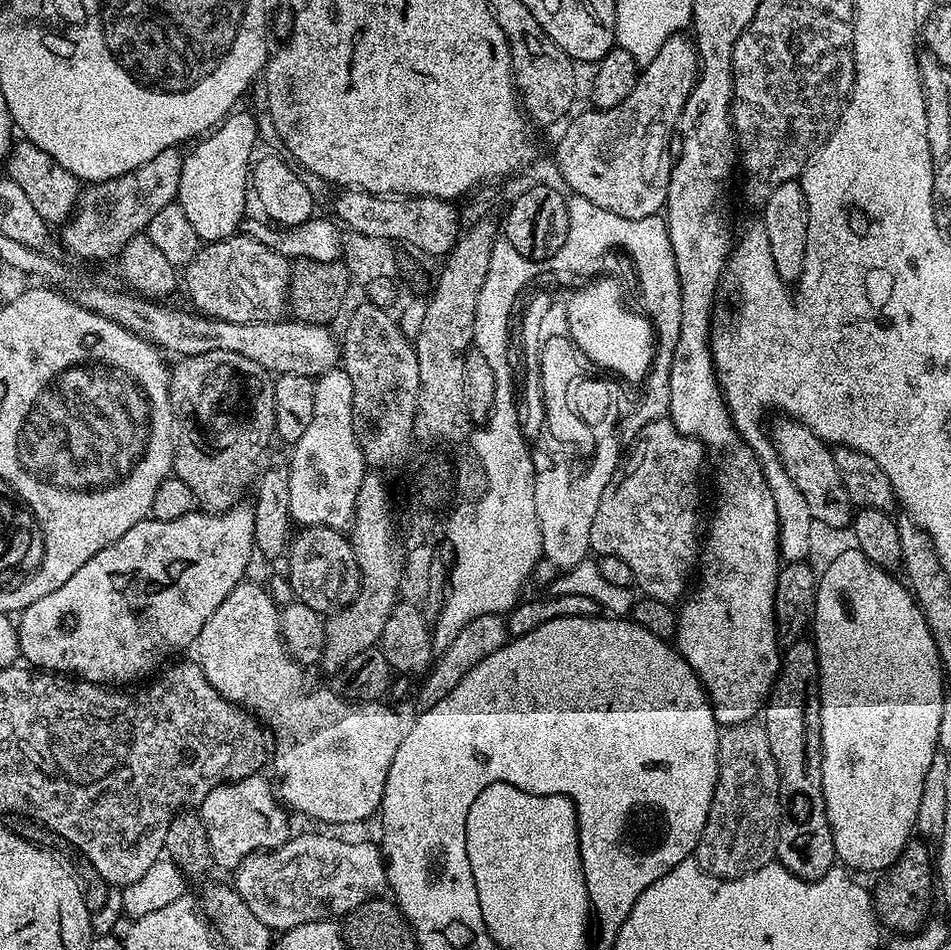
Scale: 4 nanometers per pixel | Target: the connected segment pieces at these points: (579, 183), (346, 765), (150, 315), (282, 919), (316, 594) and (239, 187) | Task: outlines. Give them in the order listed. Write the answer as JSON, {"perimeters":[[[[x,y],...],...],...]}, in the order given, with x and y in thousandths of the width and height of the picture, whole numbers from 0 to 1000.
{"perimeters":[[[[712,36],[698,45],[683,66],[676,68],[666,97],[652,111],[644,115],[624,113],[620,118],[601,122],[596,127],[597,136],[585,152],[585,177],[590,187],[601,197],[600,201],[653,229],[683,229],[691,226],[702,207],[702,193],[709,172],[709,140],[715,129],[715,118],[723,106],[733,79],[731,45],[725,39],[722,42],[719,36]]],[[[253,613],[250,617],[246,617],[246,621],[242,621],[242,625],[238,625],[238,634],[233,634],[233,638],[229,638],[229,642],[225,642],[225,646],[221,646],[221,651],[217,651],[217,659],[212,659],[204,679],[204,686],[210,689],[208,692],[210,704],[215,706],[215,712],[221,718],[221,722],[225,722],[225,726],[233,735],[260,746],[284,772],[285,778],[288,780],[288,791],[284,796],[284,808],[290,812],[291,818],[289,817],[289,820],[292,822],[292,838],[308,856],[310,856],[309,854],[317,855],[318,858],[325,859],[328,863],[338,863],[341,867],[374,867],[377,863],[389,862],[390,859],[392,862],[400,854],[402,836],[406,832],[406,815],[410,815],[410,802],[414,802],[414,793],[419,791],[419,785],[425,776],[427,769],[426,759],[423,754],[411,754],[410,751],[404,752],[402,744],[396,739],[367,737],[365,733],[356,727],[353,727],[354,729],[348,728],[345,724],[335,724],[334,721],[328,720],[327,714],[320,708],[323,707],[321,700],[314,699],[304,688],[303,681],[299,678],[299,673],[294,666],[295,641],[290,633],[286,631],[285,622],[279,616],[277,619],[273,615],[261,614]]],[[[88,303],[79,308],[78,315],[87,324],[107,331],[124,340],[132,339],[156,354],[164,354],[169,362],[189,371],[217,371],[220,366],[233,366],[242,373],[254,373],[254,377],[263,377],[271,381],[280,391],[287,394],[318,394],[333,397],[354,386],[360,379],[360,362],[348,348],[348,344],[340,341],[319,341],[310,335],[295,335],[280,339],[238,339],[225,337],[221,333],[206,326],[191,328],[185,324],[175,324],[174,319],[150,314],[136,306],[116,307],[109,303]]],[[[336,876],[308,879],[297,891],[260,901],[246,922],[248,939],[267,958],[267,966],[294,983],[327,968],[361,965],[408,935],[406,902],[396,889],[356,884]]],[[[336,552],[317,555],[304,572],[302,589],[301,609],[308,628],[332,644],[348,646],[356,643],[379,623],[376,589],[372,585],[369,569],[356,557],[339,555]]],[[[245,117],[231,127],[226,137],[213,144],[211,152],[206,152],[193,166],[191,187],[189,188],[189,205],[187,213],[191,221],[196,221],[196,229],[200,229],[200,238],[204,238],[211,254],[222,255],[236,253],[239,248],[249,247],[254,233],[258,231],[257,218],[263,215],[263,174],[266,172],[265,159],[269,156],[269,126],[261,118]]]]}

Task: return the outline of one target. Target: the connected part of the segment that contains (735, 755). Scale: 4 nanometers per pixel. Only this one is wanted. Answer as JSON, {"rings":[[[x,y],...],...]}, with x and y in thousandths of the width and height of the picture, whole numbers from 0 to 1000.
{"rings":[[[788,760],[785,762],[767,762],[758,769],[757,773],[757,803],[753,809],[753,831],[749,837],[749,847],[747,848],[747,857],[742,861],[742,869],[738,874],[738,882],[734,886],[730,898],[730,904],[740,918],[744,918],[749,922],[754,922],[757,926],[771,926],[777,922],[789,920],[793,916],[801,916],[801,912],[813,908],[816,905],[816,885],[820,883],[820,816],[818,811],[813,806],[812,793],[808,791],[808,771],[803,766],[802,761]]]}

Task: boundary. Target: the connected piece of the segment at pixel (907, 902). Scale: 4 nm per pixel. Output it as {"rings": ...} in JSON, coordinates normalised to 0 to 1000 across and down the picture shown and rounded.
{"rings":[[[956,886],[951,898],[942,904],[941,909],[928,919],[926,928],[919,935],[919,955],[921,963],[931,978],[939,977],[942,983],[964,981],[977,967],[976,959],[980,956],[982,943],[982,901],[976,898],[972,888]]]}

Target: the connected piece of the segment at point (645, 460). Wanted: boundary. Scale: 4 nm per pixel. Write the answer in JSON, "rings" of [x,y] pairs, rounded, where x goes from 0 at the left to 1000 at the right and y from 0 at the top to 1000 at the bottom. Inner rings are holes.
{"rings":[[[702,440],[683,444],[683,448],[675,452],[669,460],[664,472],[671,474],[670,467],[675,467],[673,491],[667,497],[662,497],[662,501],[656,503],[654,509],[637,512],[629,528],[629,541],[625,541],[625,554],[620,554],[620,578],[627,583],[637,579],[637,585],[641,585],[641,579],[646,579],[646,585],[654,583],[654,592],[659,592],[662,600],[667,600],[668,618],[674,619],[677,622],[674,624],[680,631],[695,632],[710,637],[725,622],[723,609],[727,606],[729,609],[734,598],[734,582],[738,576],[734,564],[732,568],[732,559],[735,556],[737,559],[738,556],[738,547],[736,552],[736,496],[740,493],[742,473],[731,459],[722,459],[714,455]],[[671,499],[677,505],[669,505]],[[669,509],[673,512],[677,509],[677,514],[669,516]],[[639,560],[644,560],[641,562],[644,571],[639,573],[635,571],[633,575],[633,566],[637,566]]]}

